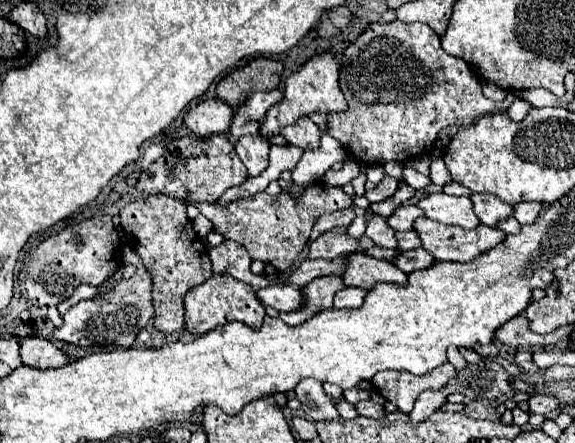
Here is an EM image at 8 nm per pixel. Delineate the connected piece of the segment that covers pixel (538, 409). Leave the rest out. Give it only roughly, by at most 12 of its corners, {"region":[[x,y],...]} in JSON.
{"region":[[547,393],[529,397],[533,413],[551,413],[559,407],[559,399]]}

